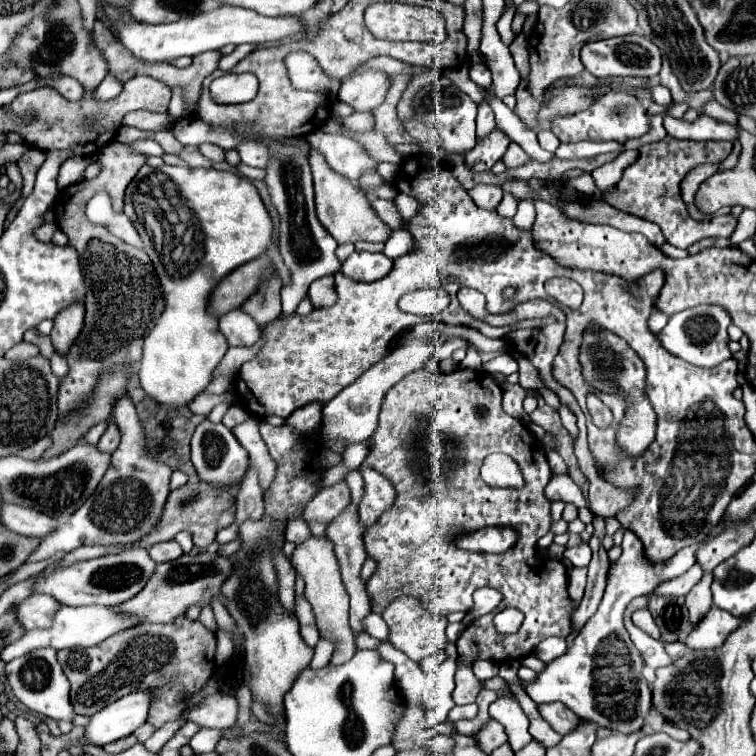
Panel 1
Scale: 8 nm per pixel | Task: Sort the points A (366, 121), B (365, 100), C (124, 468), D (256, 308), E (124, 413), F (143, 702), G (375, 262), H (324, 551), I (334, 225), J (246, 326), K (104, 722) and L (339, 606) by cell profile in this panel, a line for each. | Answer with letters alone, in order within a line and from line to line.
A
B
C E
D
F K
G
H L
I
J

